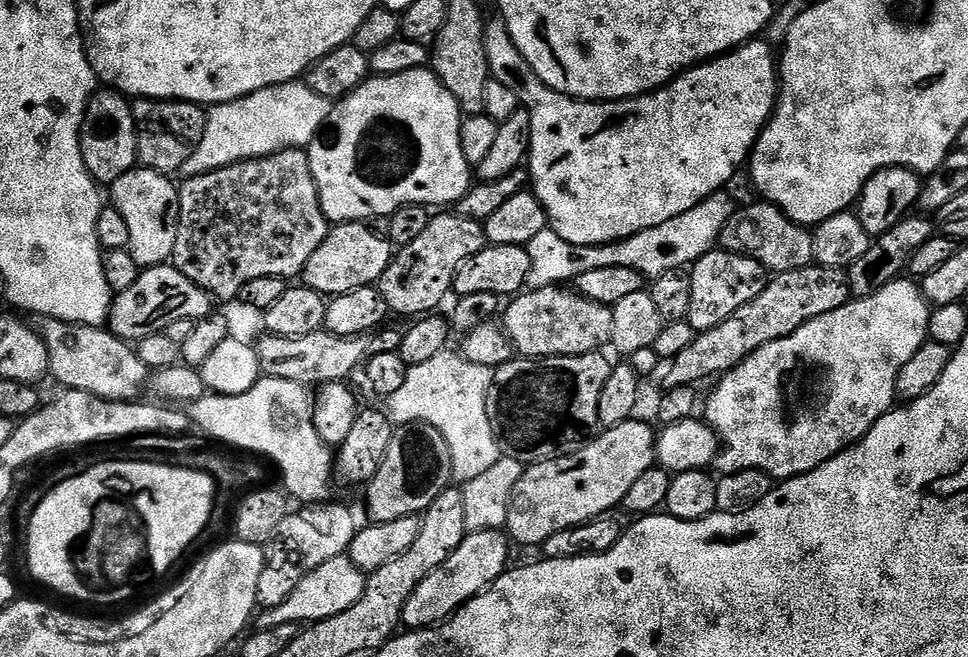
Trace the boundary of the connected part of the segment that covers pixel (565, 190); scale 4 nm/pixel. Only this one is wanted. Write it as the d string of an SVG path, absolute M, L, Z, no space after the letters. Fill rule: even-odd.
M502 18L488 20L484 25L484 49L486 50L486 62L491 79L503 82L510 86L514 94L518 94L523 111L530 114L530 126L532 127L532 141L528 144L527 171L530 173L530 188L540 199L540 204L546 210L548 222L558 238L566 238L566 242L574 242L578 246L590 246L591 244L615 244L618 240L625 240L642 230L650 230L650 226L662 226L662 222L670 222L670 218L678 218L678 214L686 214L686 210L694 210L698 202L702 202L707 196L713 196L721 191L732 180L736 171L745 167L746 161L752 155L752 148L756 145L756 139L760 137L760 131L766 127L772 117L778 99L778 60L774 55L773 45L767 39L753 38L747 44L740 45L733 52L726 52L714 60L705 60L687 72L681 72L676 79L663 88L654 92L647 92L644 96L632 96L628 100L575 100L561 92L549 92L548 88L534 74L530 62L522 58L518 46L514 46L514 38L510 38L510 30Z

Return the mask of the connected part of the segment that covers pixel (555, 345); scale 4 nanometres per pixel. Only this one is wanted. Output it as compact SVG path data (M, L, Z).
M568 286L525 290L503 309L502 327L521 357L577 356L603 349L611 341L614 318L609 305L599 304Z

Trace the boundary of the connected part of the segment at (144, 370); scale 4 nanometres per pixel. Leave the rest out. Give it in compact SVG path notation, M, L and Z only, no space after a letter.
M49 316L39 321L38 331L46 342L51 379L74 392L89 392L103 400L141 399L140 391L150 380L150 370L129 341L119 340L107 327L71 324Z

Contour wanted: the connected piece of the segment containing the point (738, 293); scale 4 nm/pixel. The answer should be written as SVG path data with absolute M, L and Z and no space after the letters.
M713 250L698 258L690 268L692 281L690 282L690 310L688 324L697 334L706 330L714 330L718 322L726 322L734 310L742 310L746 302L754 302L758 294L768 284L770 273L749 256Z

